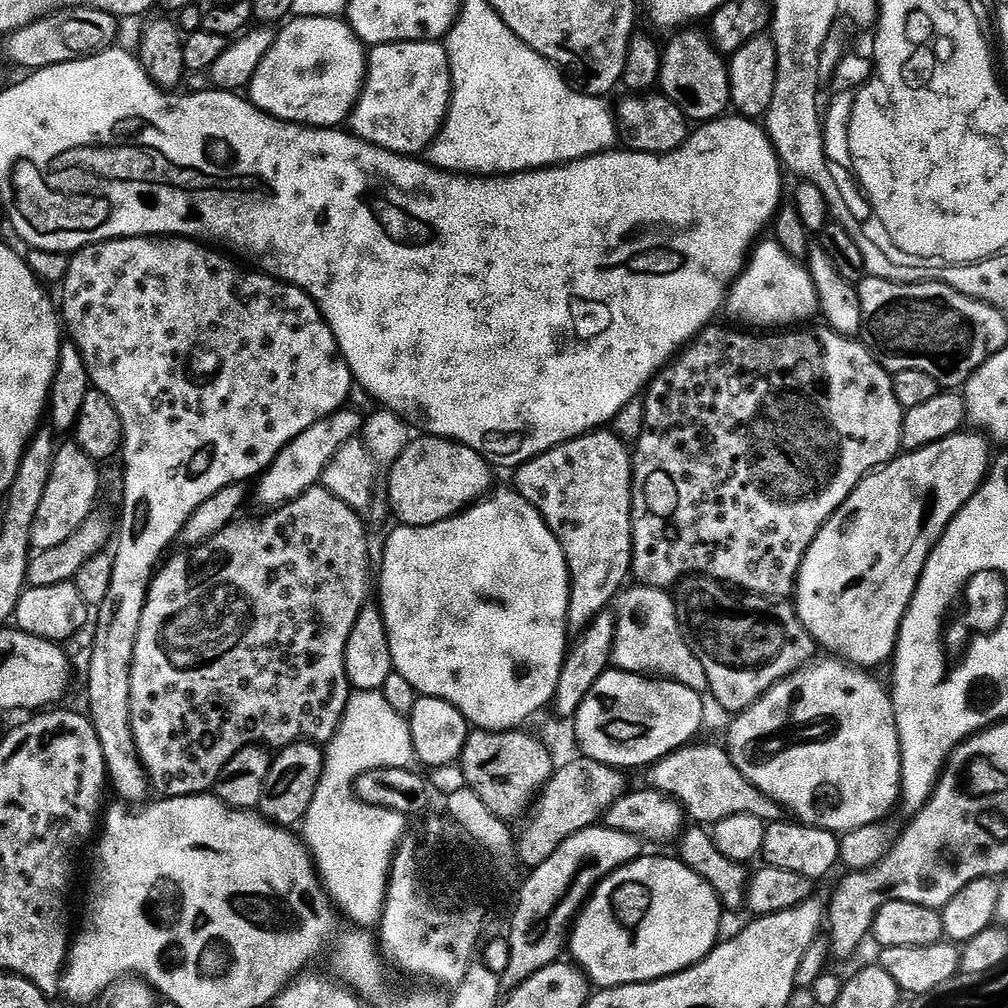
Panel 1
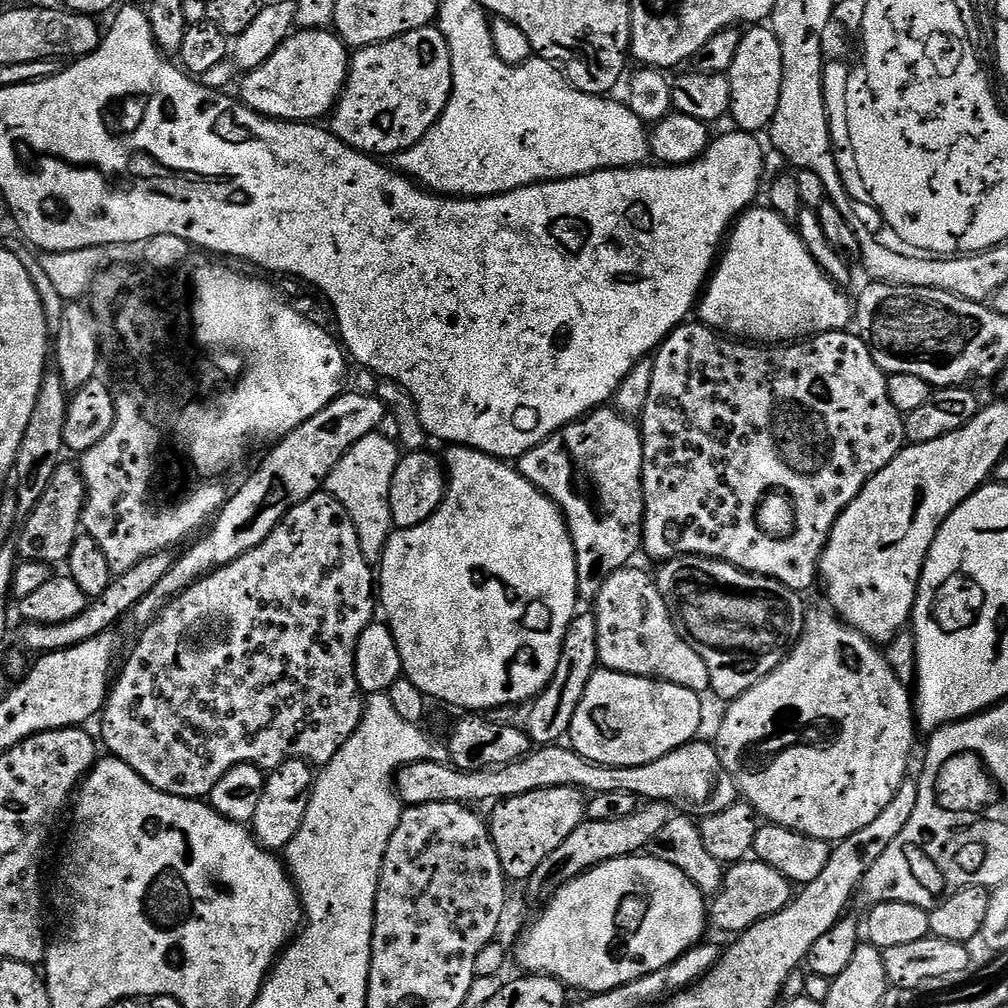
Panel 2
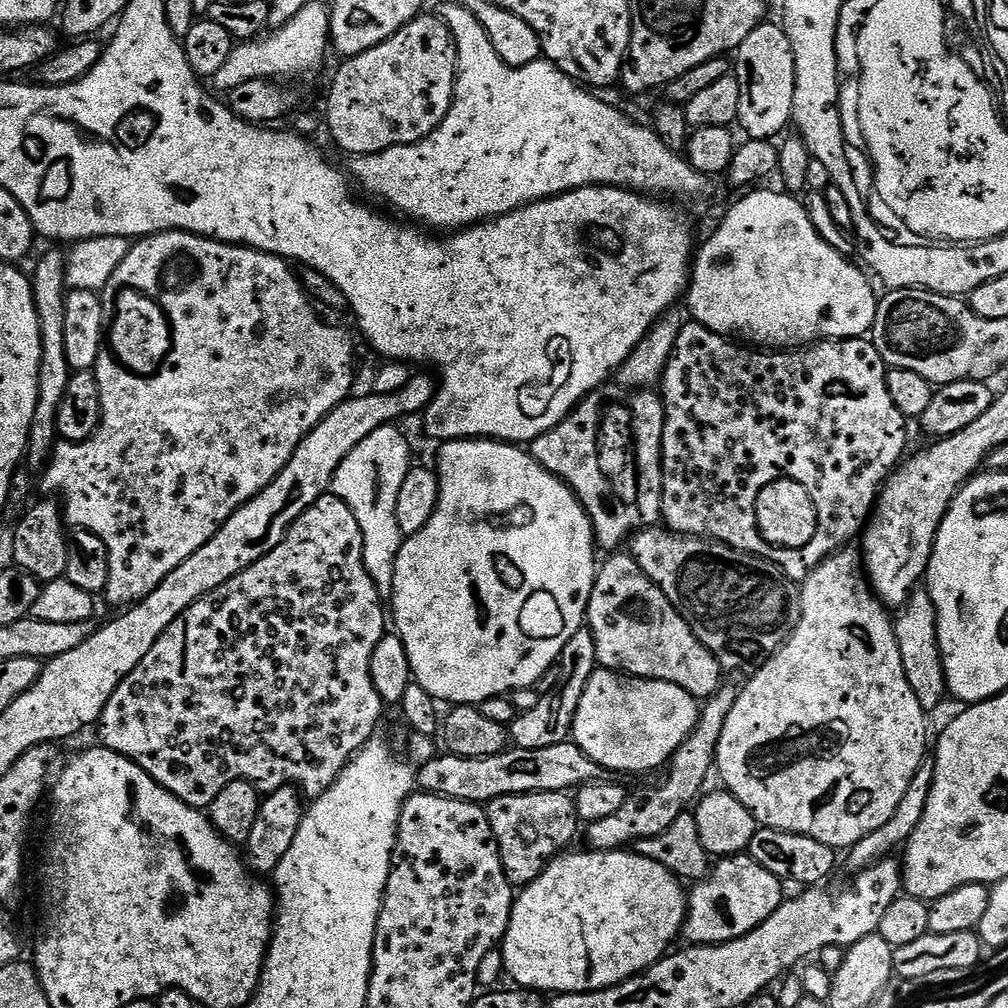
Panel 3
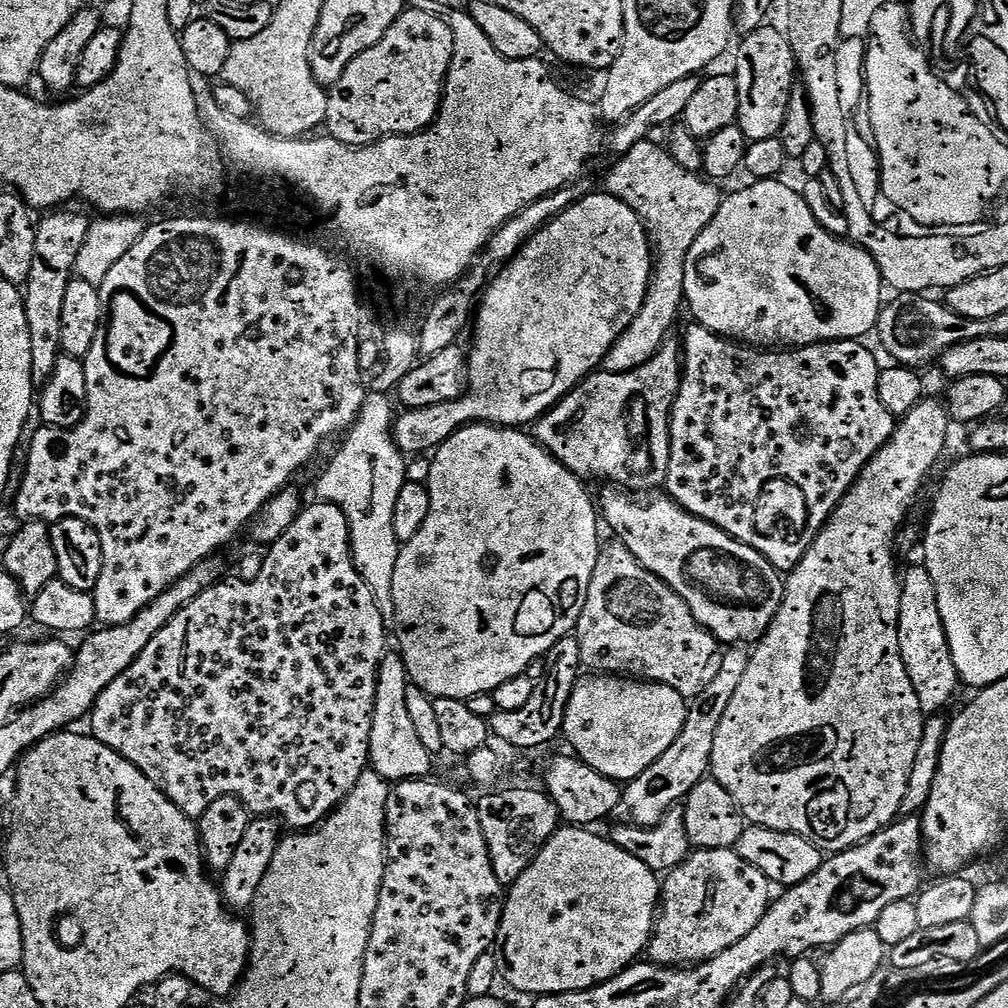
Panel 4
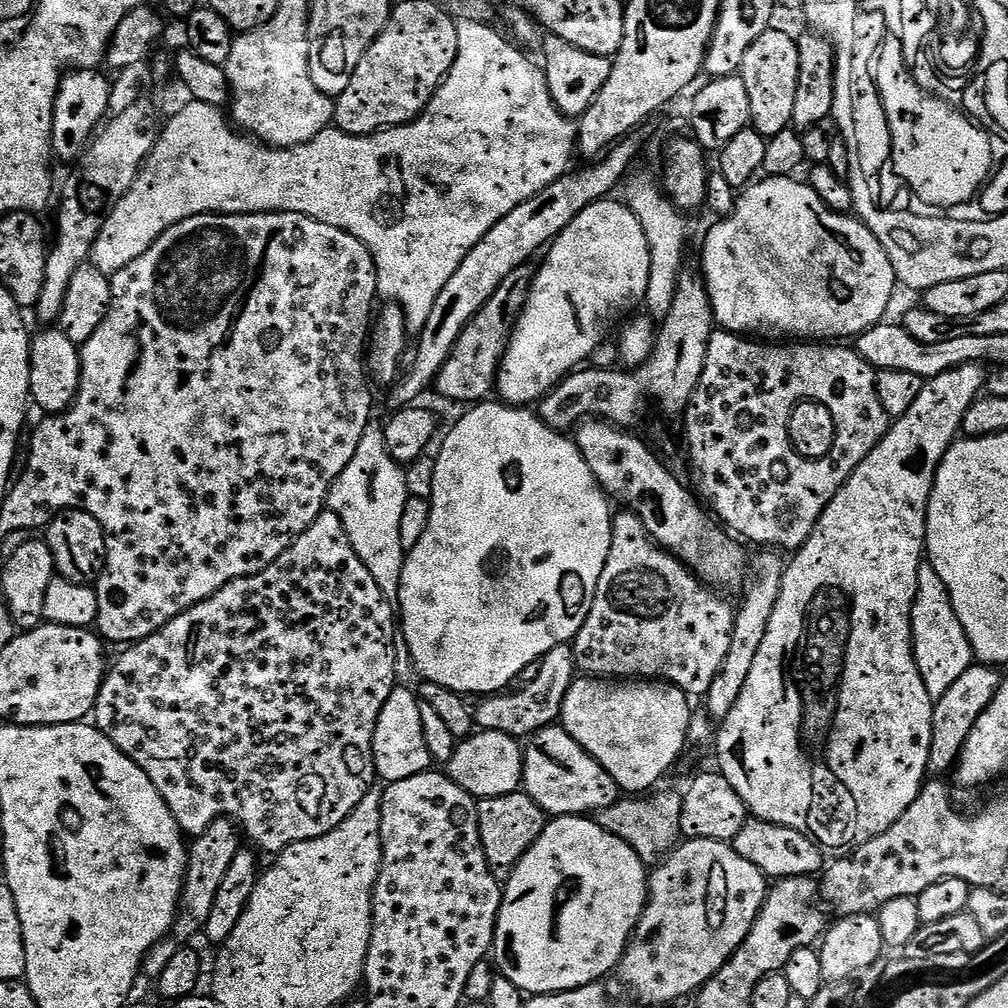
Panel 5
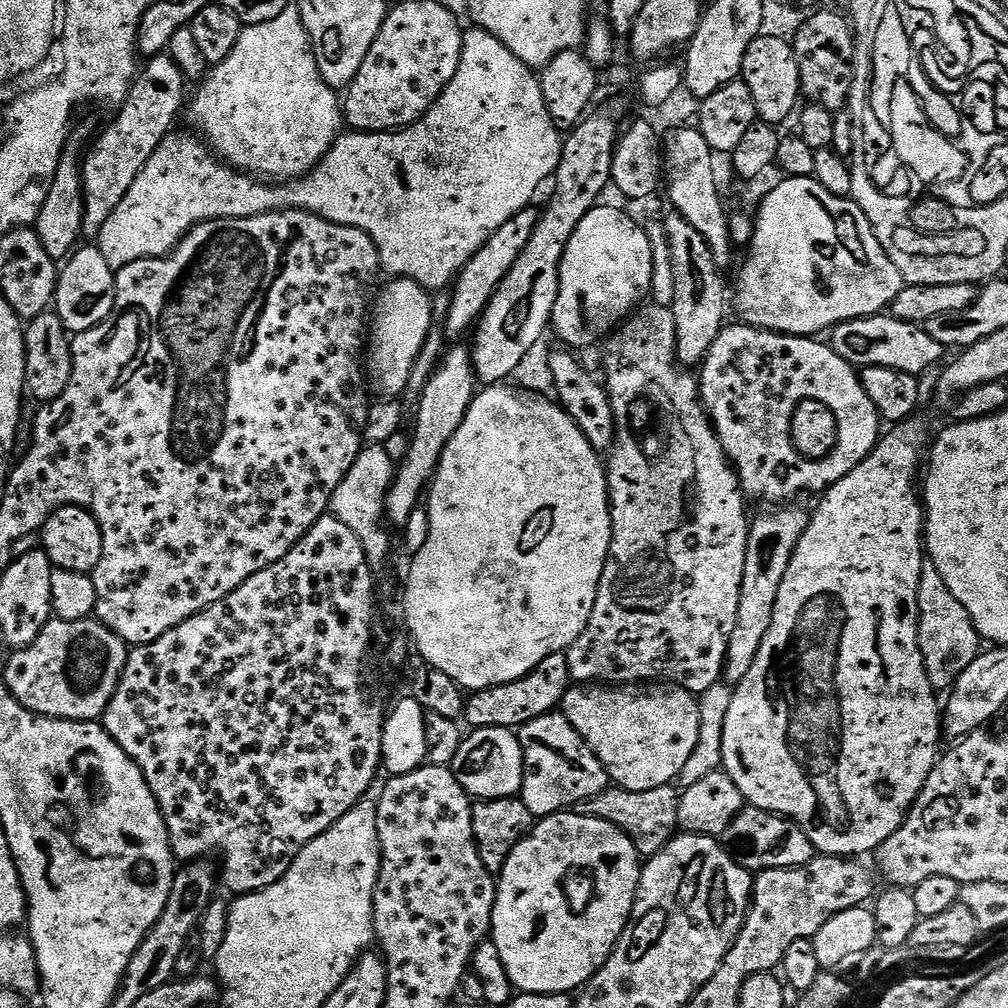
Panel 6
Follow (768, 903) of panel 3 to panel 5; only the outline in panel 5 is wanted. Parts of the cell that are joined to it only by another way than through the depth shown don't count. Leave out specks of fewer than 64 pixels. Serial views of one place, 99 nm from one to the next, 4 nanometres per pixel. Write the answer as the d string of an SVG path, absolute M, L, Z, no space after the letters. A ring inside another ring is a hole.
M685 839L677 847L676 851L671 852L667 860L663 861L651 873L648 882L648 904L644 908L642 918L636 924L636 929L632 931L632 938L628 941L624 957L621 958L618 965L621 986L640 1004L672 1004L675 1000L682 999L681 1001L683 1001L685 998L691 997L699 988L704 987L704 984L710 977L718 974L718 970L722 970L724 963L742 946L742 942L750 934L750 930L762 910L764 899L768 897L769 887L769 881L764 873L758 870L758 866L754 866L754 862L746 862L746 858L742 858L733 850L731 843L722 840Z

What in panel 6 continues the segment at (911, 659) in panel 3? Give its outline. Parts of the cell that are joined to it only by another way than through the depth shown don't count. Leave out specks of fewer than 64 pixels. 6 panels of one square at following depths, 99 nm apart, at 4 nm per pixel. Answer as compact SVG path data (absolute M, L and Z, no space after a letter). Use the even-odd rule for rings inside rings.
M930 558L923 562L920 575L919 594L919 648L923 654L923 664L926 666L927 678L937 693L949 691L961 671L979 656L982 650L982 638L977 634L972 619L958 598L949 592L946 582L938 574Z

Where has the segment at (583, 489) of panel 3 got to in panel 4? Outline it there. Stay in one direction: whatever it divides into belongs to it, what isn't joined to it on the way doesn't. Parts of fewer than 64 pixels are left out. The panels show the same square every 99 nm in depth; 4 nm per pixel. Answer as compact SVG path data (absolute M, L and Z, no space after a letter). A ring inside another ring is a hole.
M675 339L664 341L658 354L642 366L629 372L597 370L586 377L573 392L561 398L541 416L534 425L534 439L566 470L581 478L593 476L596 480L609 480L612 486L629 484L632 488L656 488L668 479L670 466L670 426L672 407L680 389L682 375L682 348Z

